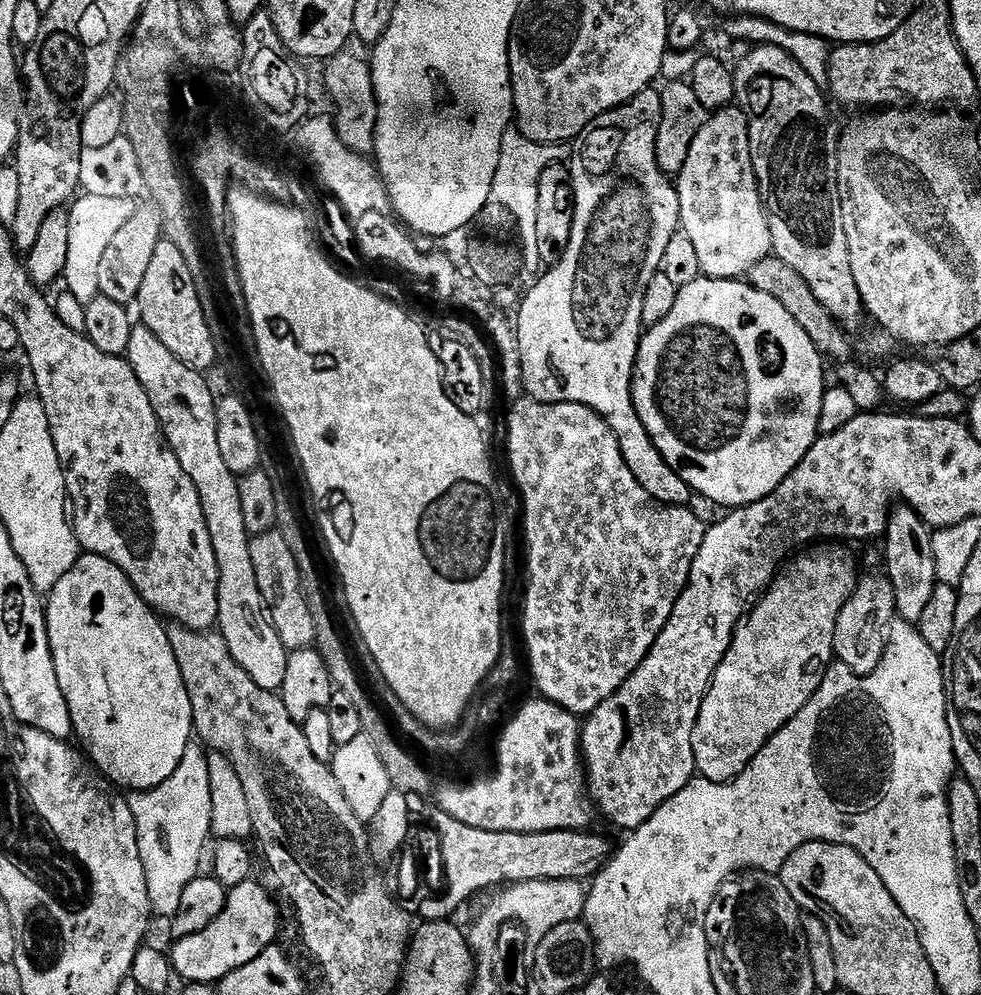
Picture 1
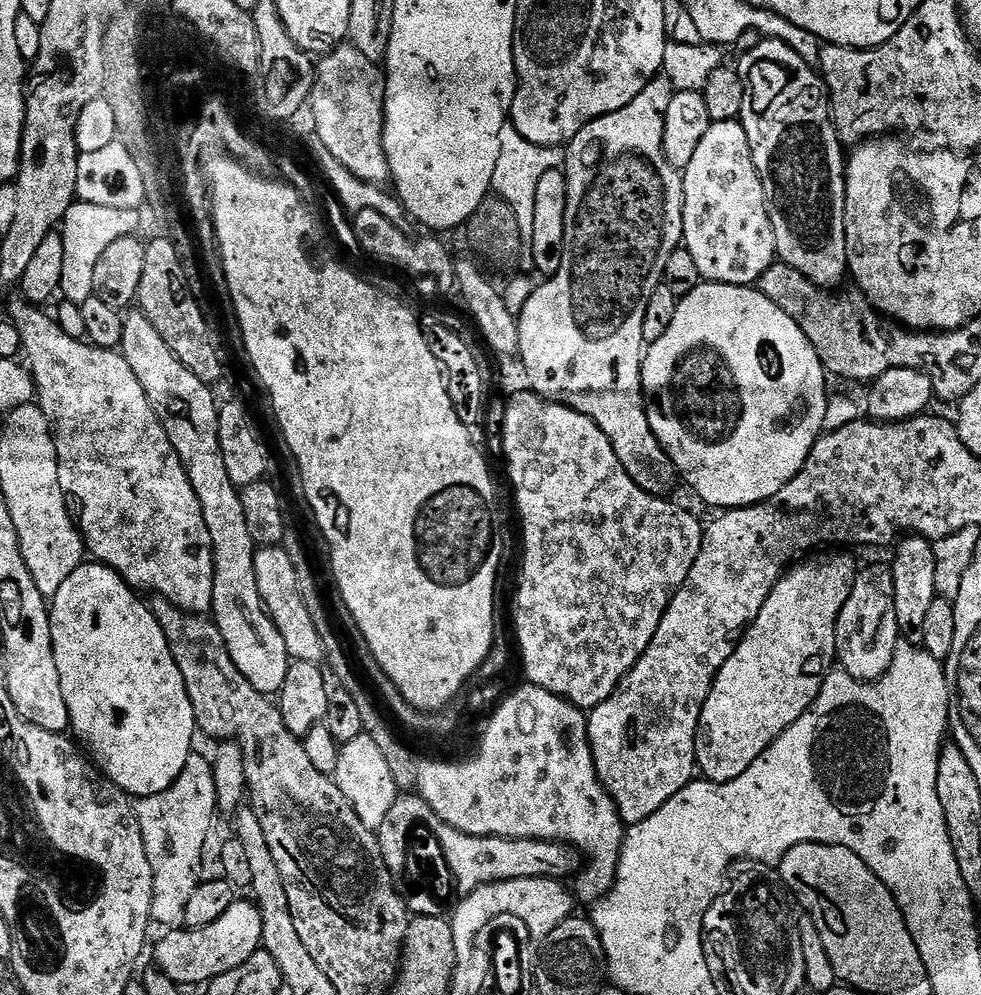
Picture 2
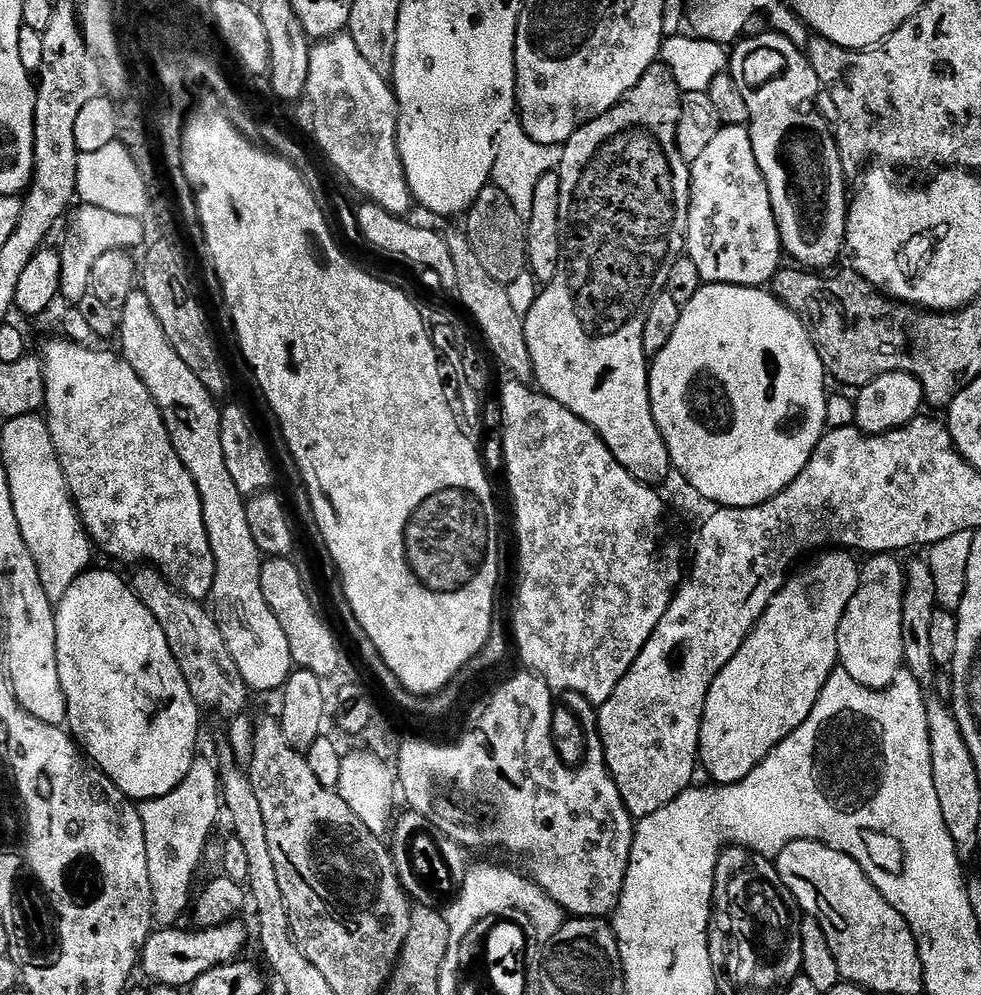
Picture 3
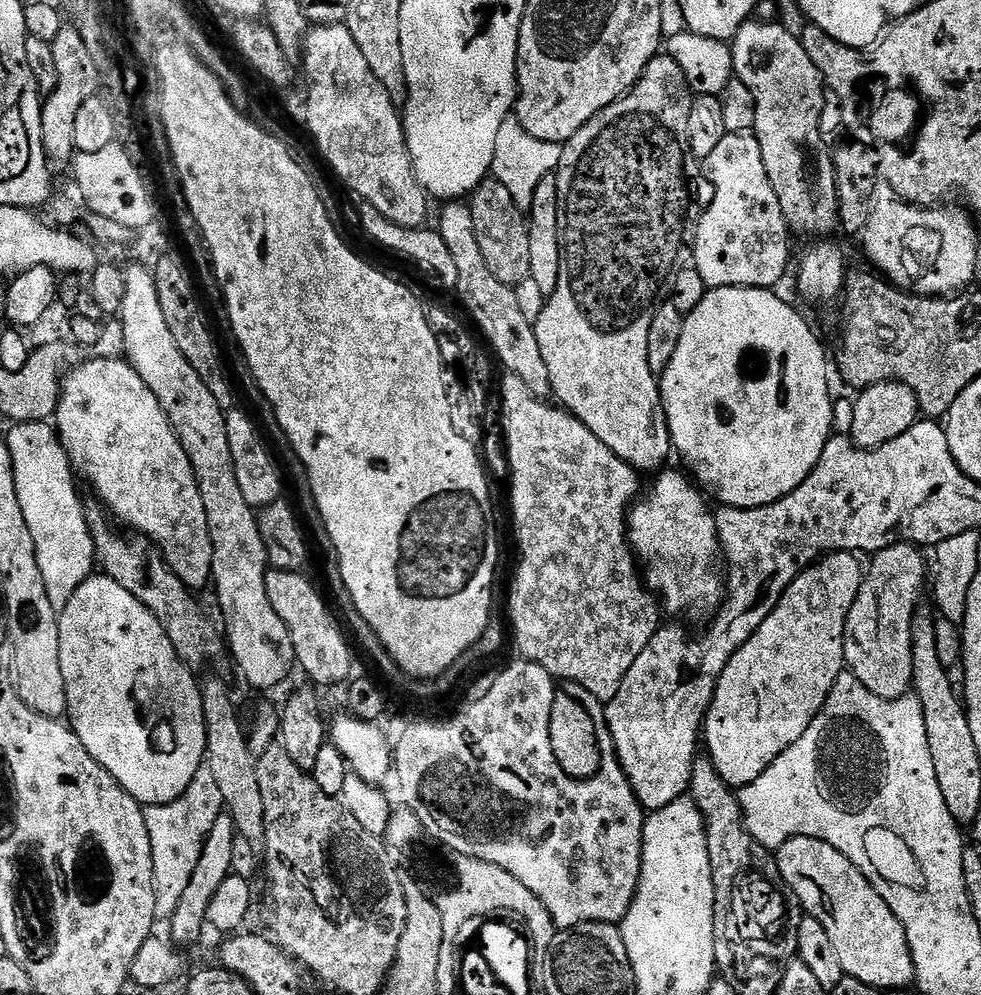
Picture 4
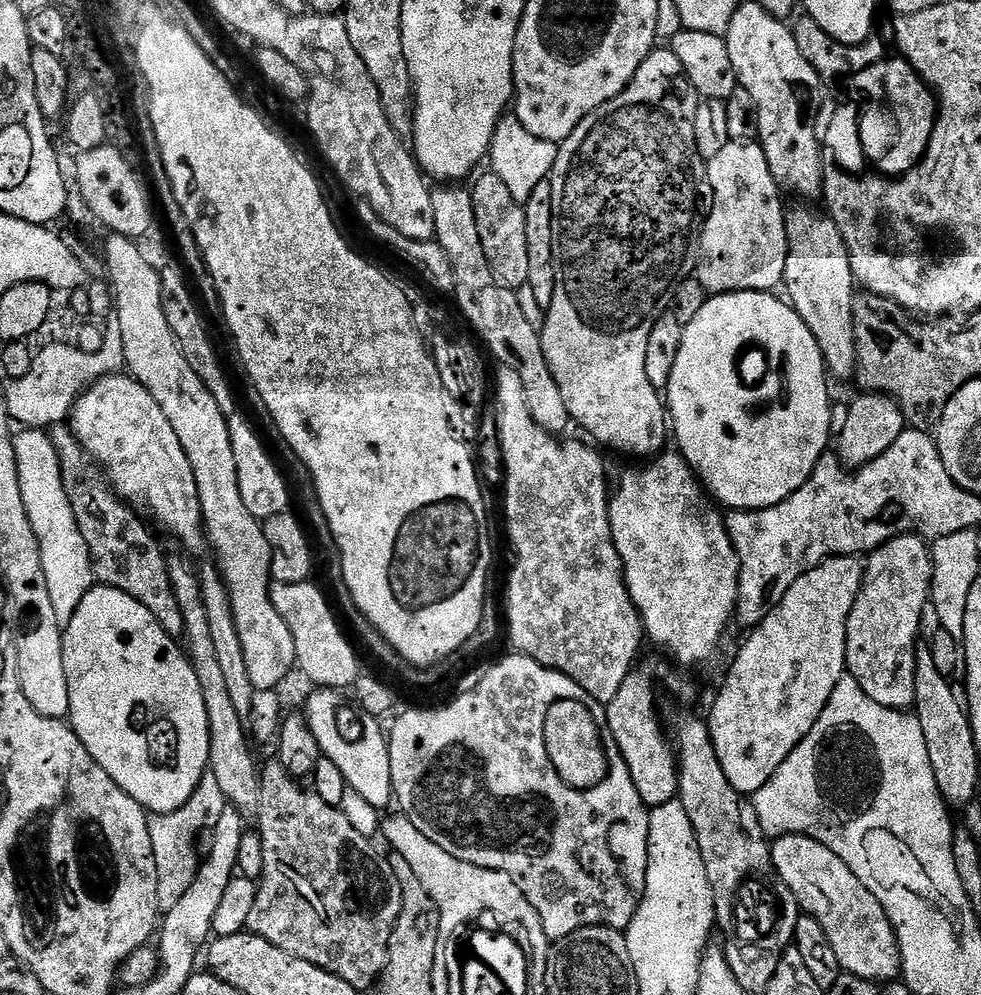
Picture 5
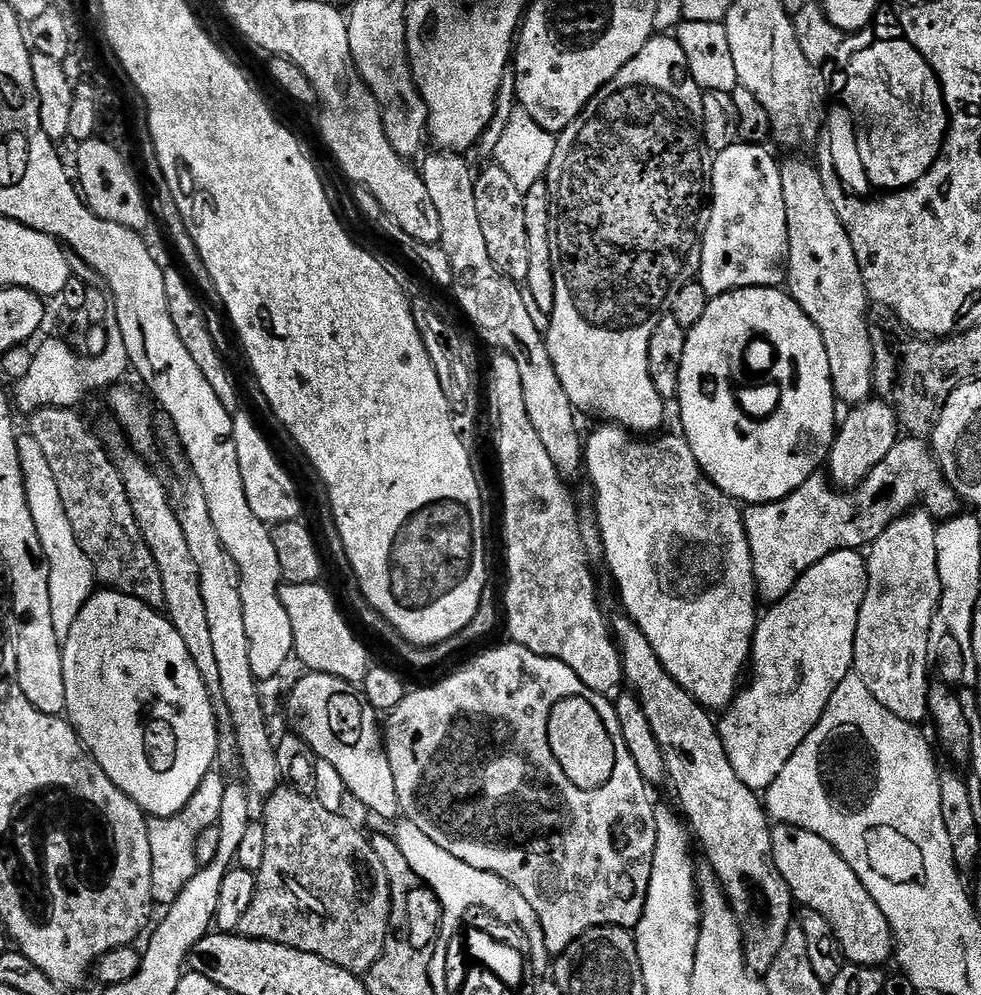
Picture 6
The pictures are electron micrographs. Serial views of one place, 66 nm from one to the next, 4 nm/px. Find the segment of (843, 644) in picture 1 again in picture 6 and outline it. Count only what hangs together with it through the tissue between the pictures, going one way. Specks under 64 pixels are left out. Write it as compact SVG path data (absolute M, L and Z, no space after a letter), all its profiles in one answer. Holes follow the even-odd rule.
M913 510L895 520L870 545L867 553L868 589L858 614L858 630L854 634L855 675L866 682L866 690L907 724L923 725L929 719L928 690L930 679L930 637L932 619L935 621L940 607L940 575L938 574L938 546L936 545L937 521L923 510Z

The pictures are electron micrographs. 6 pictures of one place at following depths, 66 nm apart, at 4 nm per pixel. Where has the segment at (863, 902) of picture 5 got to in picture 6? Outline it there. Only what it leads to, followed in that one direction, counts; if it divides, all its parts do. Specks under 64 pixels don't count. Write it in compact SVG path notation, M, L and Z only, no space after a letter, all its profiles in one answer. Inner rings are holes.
M777 823L772 828L772 857L786 886L792 891L793 901L822 914L822 918L830 922L830 930L834 930L847 963L880 968L893 959L894 941L888 919L874 898L870 898L858 874L850 870L826 838L818 838L818 834L810 834L810 830Z

